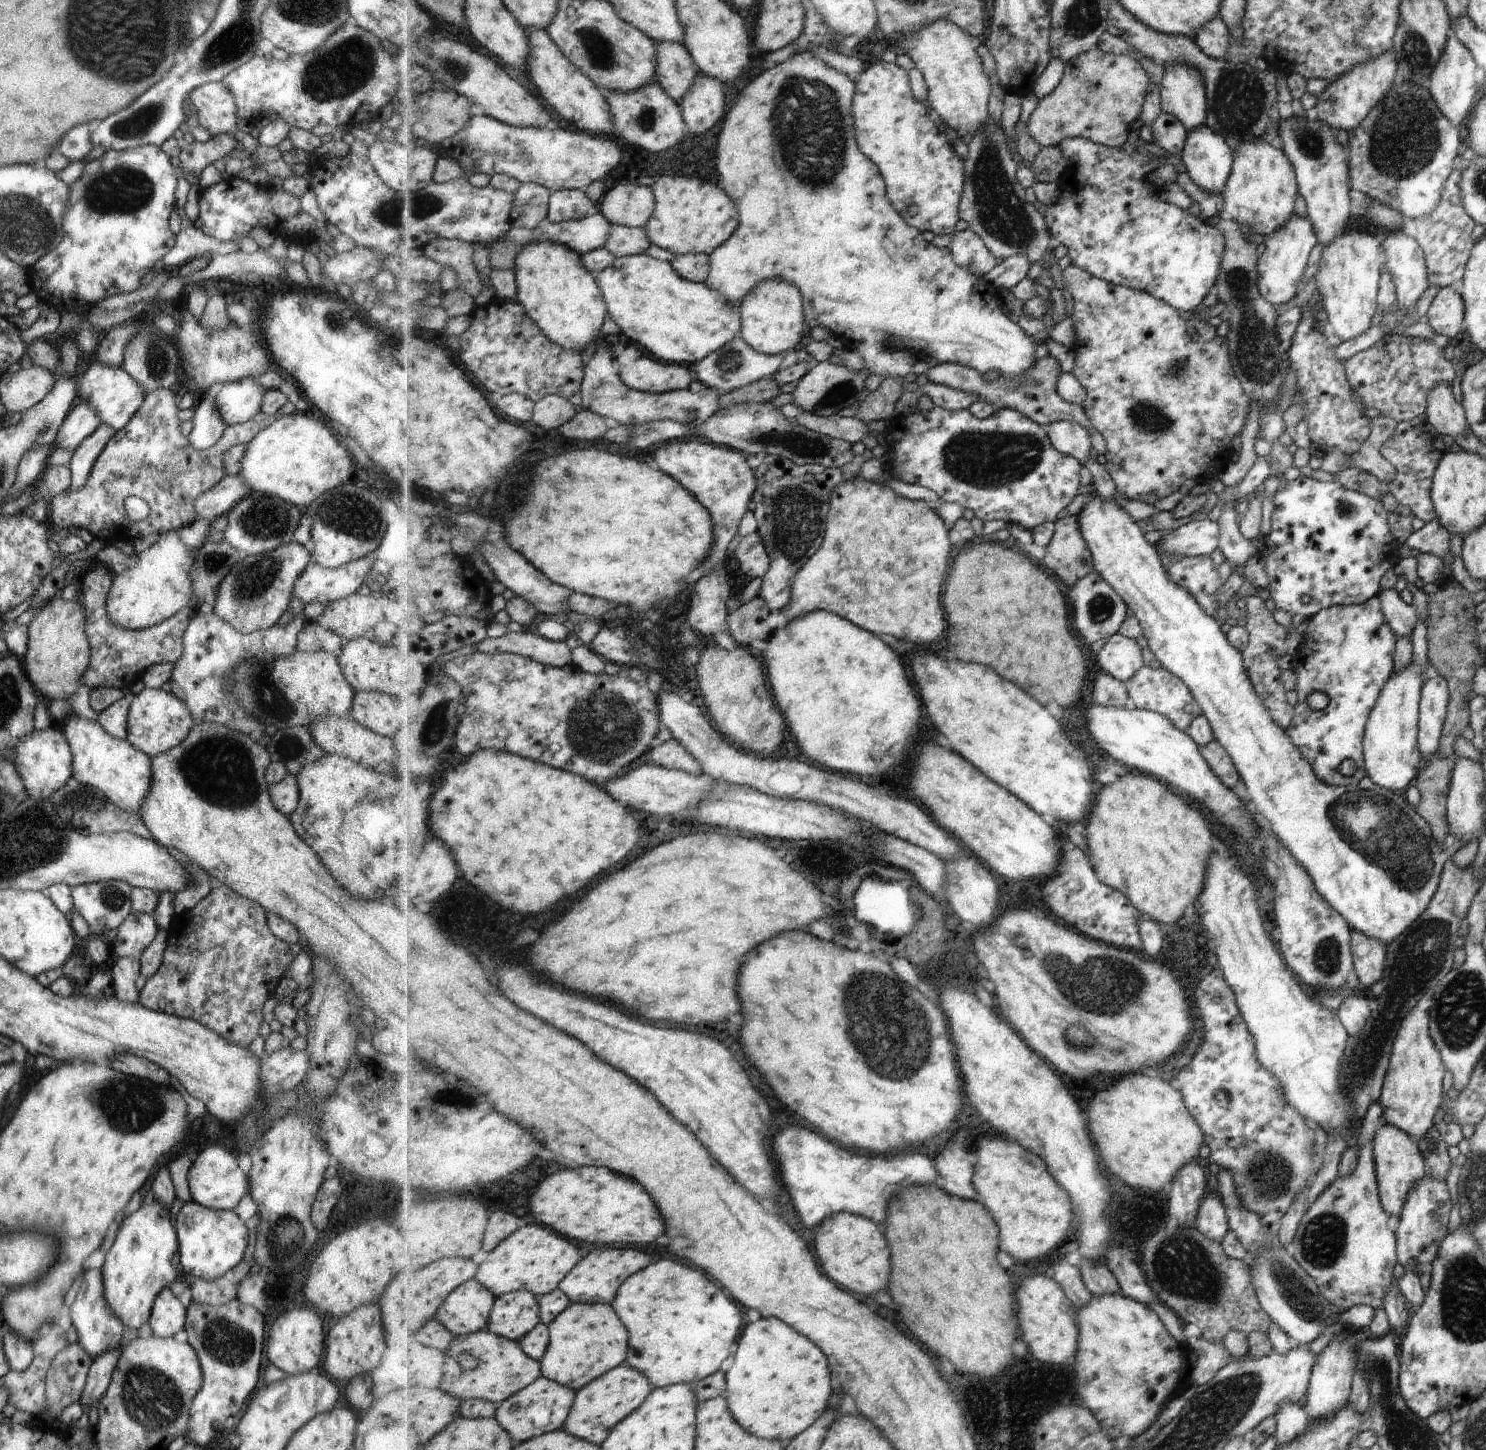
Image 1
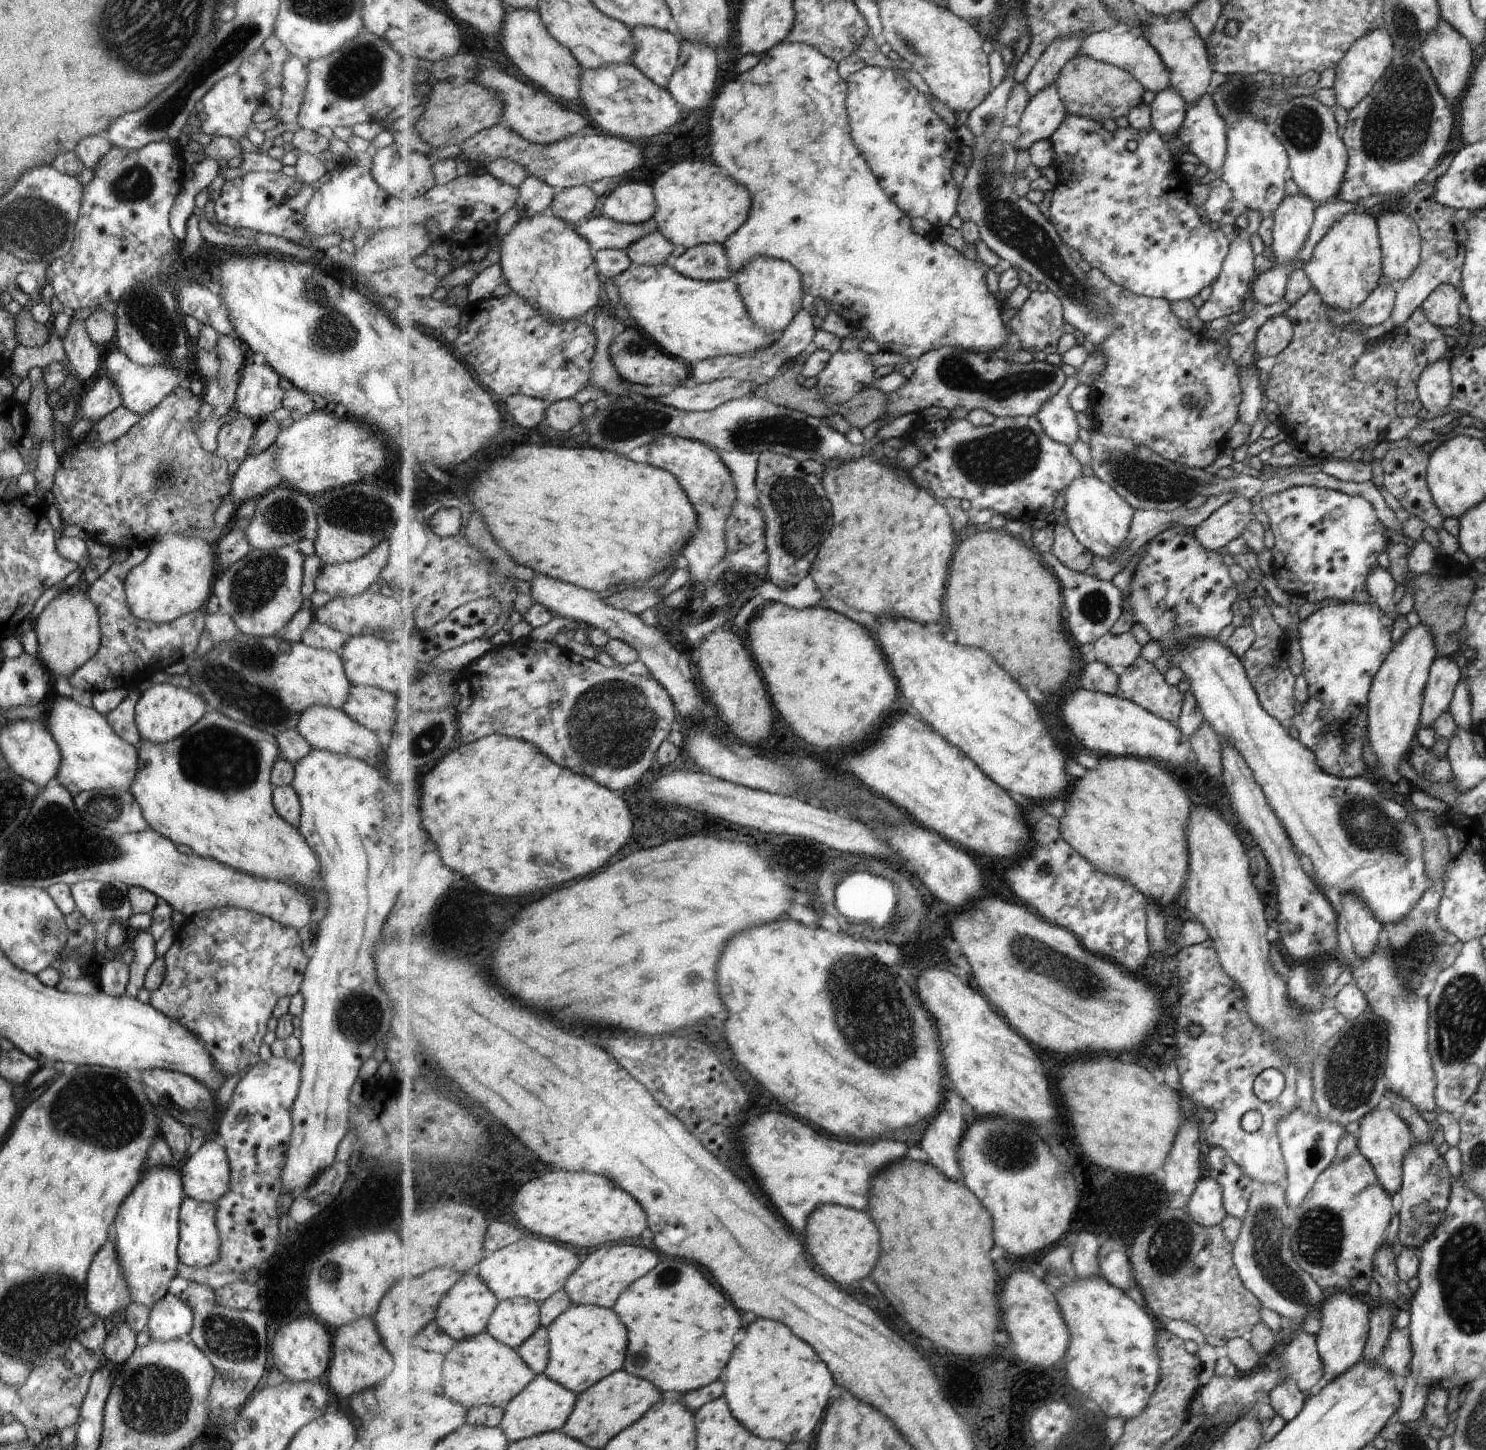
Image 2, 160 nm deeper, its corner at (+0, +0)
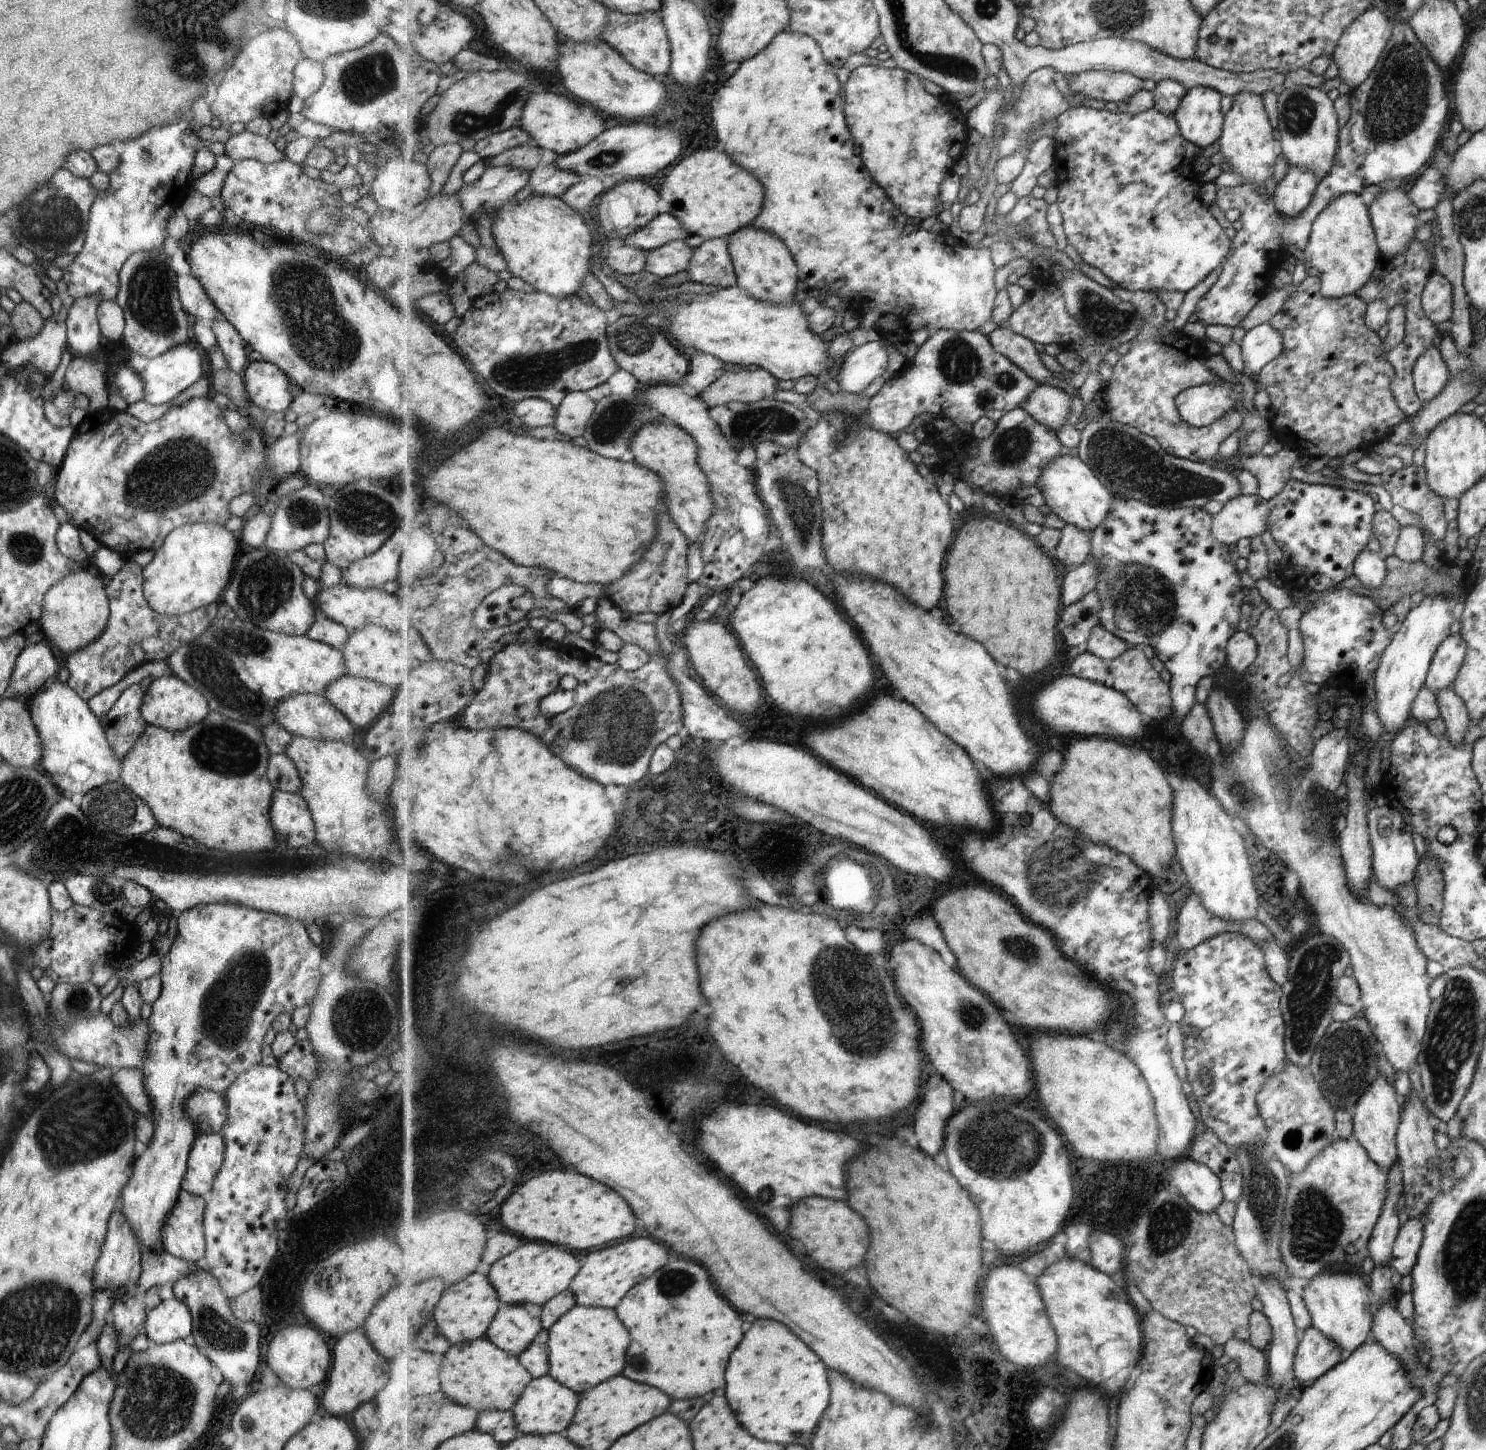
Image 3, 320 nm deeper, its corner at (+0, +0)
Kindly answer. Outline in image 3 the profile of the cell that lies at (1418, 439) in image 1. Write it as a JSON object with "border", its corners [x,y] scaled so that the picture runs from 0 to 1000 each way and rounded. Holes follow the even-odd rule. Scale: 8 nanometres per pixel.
{"border":[[[950,321],[942,324],[932,323],[929,327],[930,335],[935,339],[938,348],[945,350],[956,357],[956,360],[964,370],[966,372],[972,372],[974,359],[972,357],[972,344],[968,342],[960,333],[959,321]]]}

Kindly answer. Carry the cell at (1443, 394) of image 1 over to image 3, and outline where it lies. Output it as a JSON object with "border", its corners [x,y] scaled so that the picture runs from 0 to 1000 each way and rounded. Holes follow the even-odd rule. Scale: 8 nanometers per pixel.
{"border":[[[966,239],[960,240],[952,250],[951,266],[954,274],[959,279],[973,266],[976,257]]]}

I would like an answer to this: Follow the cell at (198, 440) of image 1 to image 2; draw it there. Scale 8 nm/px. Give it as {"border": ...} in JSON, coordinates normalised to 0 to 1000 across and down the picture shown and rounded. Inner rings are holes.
{"border":[[[147,231],[146,244],[148,248],[147,258],[140,262],[136,270],[137,277],[143,280],[142,287],[147,288],[157,280],[158,270],[164,253],[164,243],[162,240],[162,234],[155,231]]]}

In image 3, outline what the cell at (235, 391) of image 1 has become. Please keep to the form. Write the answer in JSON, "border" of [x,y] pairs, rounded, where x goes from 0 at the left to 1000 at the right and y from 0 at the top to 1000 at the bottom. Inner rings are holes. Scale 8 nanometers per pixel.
{"border":[[[177,248],[167,250],[166,254],[163,255],[163,261],[168,276],[176,283],[179,283],[180,287],[182,284],[192,283],[199,275],[194,270],[196,263],[186,251]]]}

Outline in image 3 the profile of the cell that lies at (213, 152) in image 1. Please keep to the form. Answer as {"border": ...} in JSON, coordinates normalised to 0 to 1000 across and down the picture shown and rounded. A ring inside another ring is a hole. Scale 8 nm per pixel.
{"border":[[[166,89],[155,94],[151,99],[151,106],[159,112],[172,110],[177,112],[184,112],[192,109],[192,105],[187,103],[180,94],[170,92]]]}

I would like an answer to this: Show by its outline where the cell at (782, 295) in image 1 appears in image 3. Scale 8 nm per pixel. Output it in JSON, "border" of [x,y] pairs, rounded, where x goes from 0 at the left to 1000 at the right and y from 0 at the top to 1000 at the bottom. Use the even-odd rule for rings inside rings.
{"border":[[[507,154],[505,157],[501,157],[496,159],[494,161],[490,163],[491,172],[497,190],[497,197],[507,203],[510,207],[516,209],[528,209],[536,206],[537,196],[538,196],[539,186],[536,179],[534,178],[532,171],[523,161],[515,158],[508,157]]]}

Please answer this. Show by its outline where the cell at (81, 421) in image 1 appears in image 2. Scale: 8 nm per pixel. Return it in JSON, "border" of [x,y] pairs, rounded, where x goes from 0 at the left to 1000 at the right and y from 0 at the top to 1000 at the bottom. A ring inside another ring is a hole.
{"border":[[[71,259],[66,260],[61,270],[55,271],[52,288],[61,288],[62,292],[65,292],[82,279],[82,272],[79,265]]]}

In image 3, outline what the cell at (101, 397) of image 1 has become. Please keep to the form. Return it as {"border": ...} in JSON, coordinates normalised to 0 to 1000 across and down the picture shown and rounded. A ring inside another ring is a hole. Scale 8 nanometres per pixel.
{"border":[[[128,235],[114,240],[104,247],[88,243],[83,251],[88,252],[96,260],[98,263],[98,272],[96,277],[103,279],[114,277],[119,272],[135,262],[137,258],[137,246],[133,241],[133,239],[130,238]]]}

